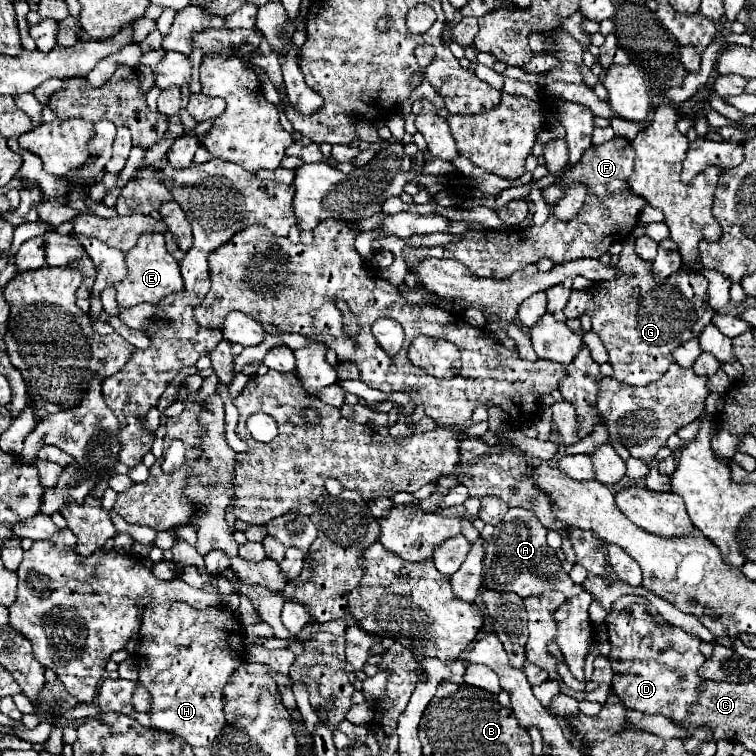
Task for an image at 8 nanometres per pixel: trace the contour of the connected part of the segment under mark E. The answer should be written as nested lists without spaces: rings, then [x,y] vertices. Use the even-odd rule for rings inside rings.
[[[146,233],[138,239],[134,249],[126,253],[126,265],[128,265],[128,277],[114,285],[116,289],[116,301],[122,309],[130,309],[138,303],[156,303],[164,299],[166,295],[178,293],[184,289],[184,281],[180,275],[178,261],[168,253],[164,245],[162,233]]]

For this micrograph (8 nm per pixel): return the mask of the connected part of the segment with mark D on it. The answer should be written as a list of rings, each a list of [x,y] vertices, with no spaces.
[[[638,603],[624,611],[608,613],[606,627],[612,645],[612,687],[622,703],[642,713],[662,713],[678,723],[690,717],[690,707],[700,699],[698,687],[706,681],[700,675],[700,667],[706,663],[706,657],[698,649],[702,639],[666,621],[658,623],[648,613],[648,607]]]

